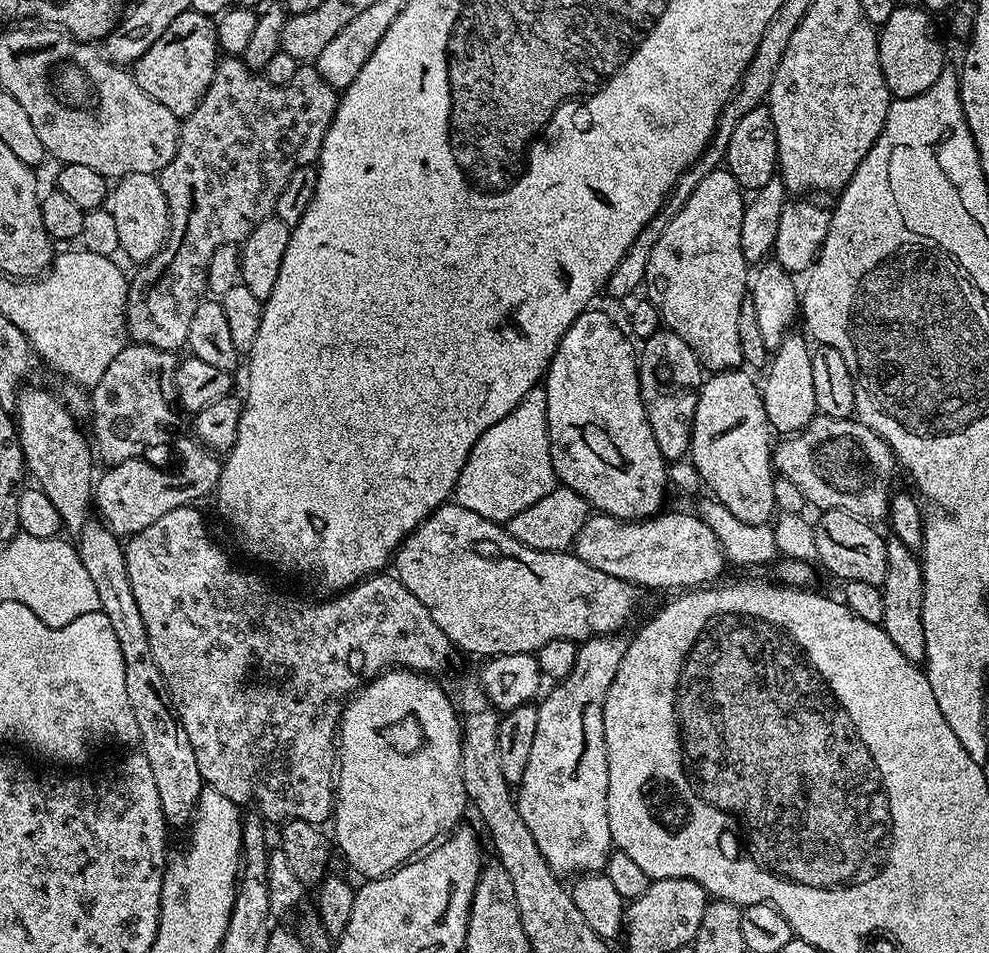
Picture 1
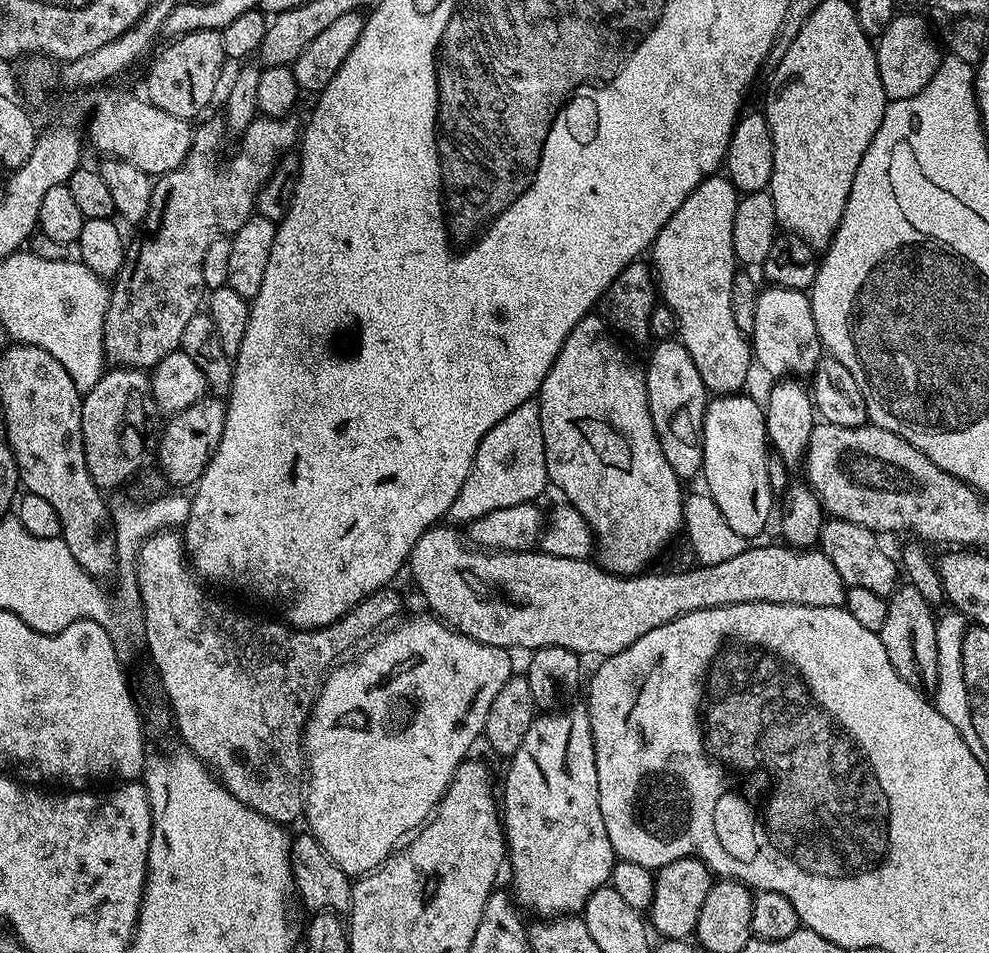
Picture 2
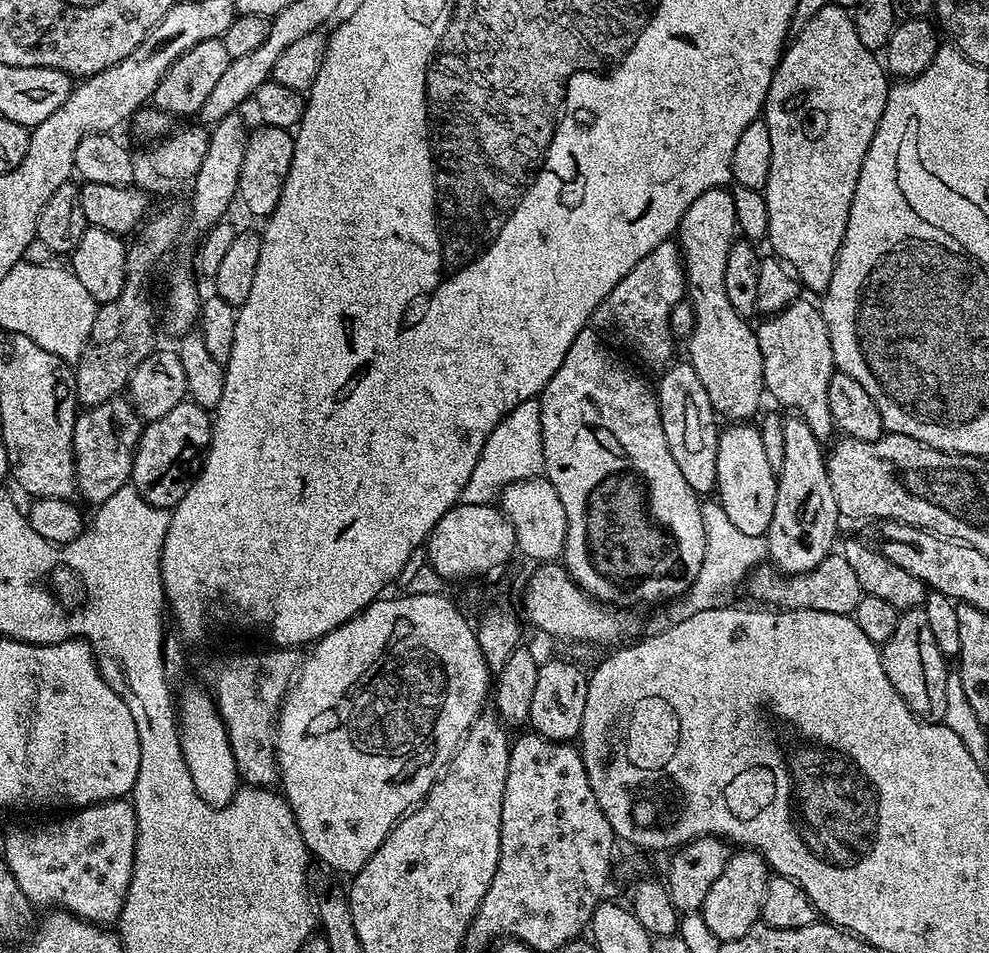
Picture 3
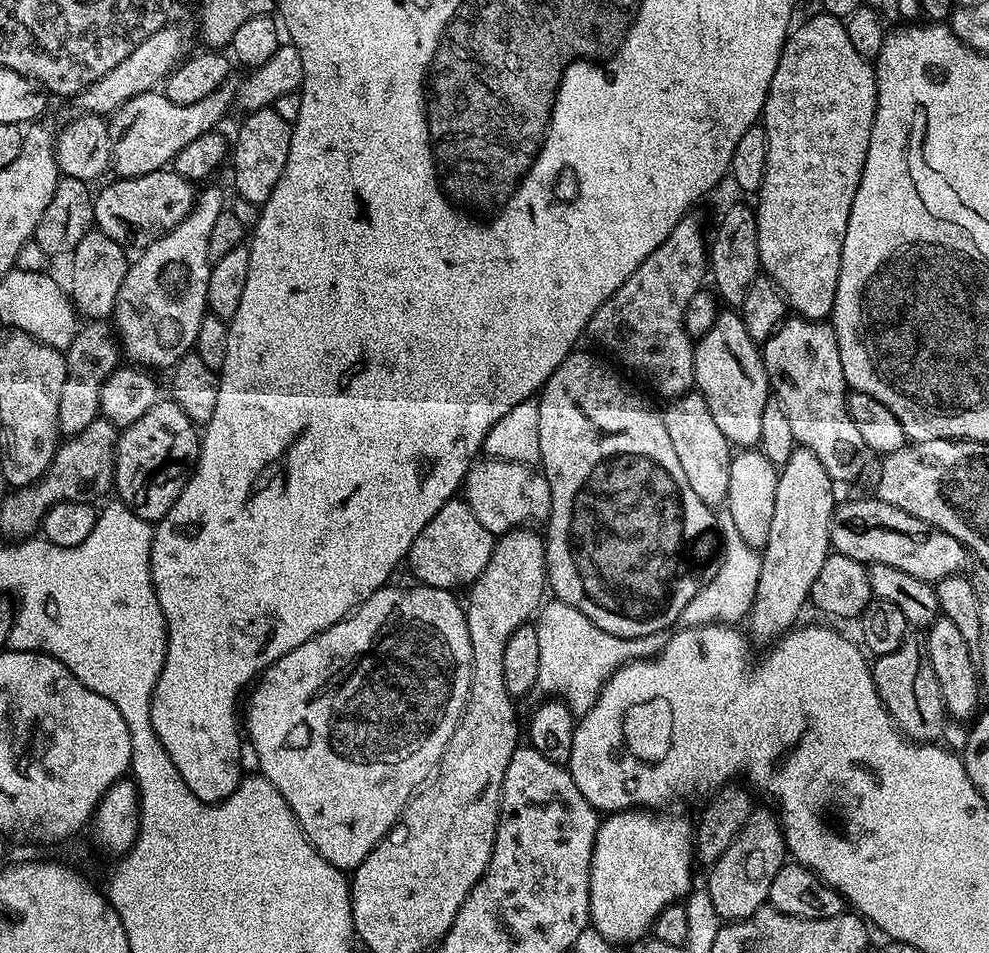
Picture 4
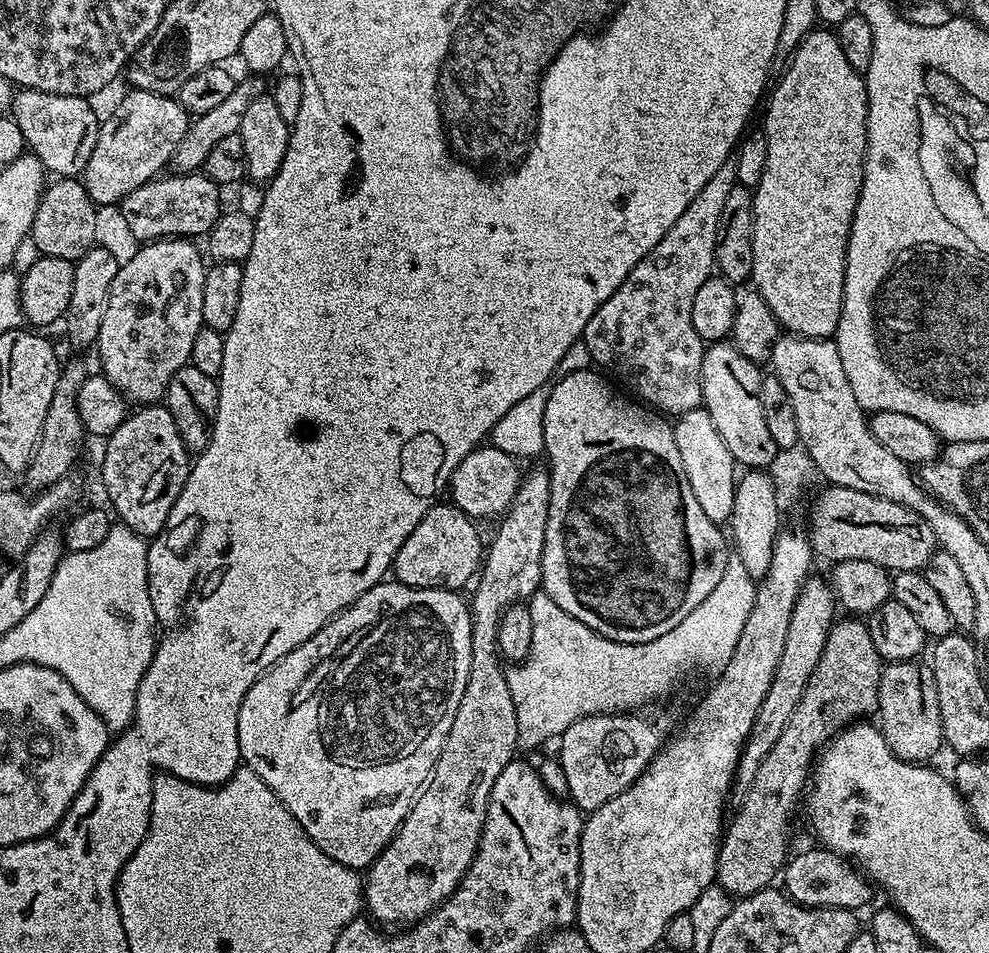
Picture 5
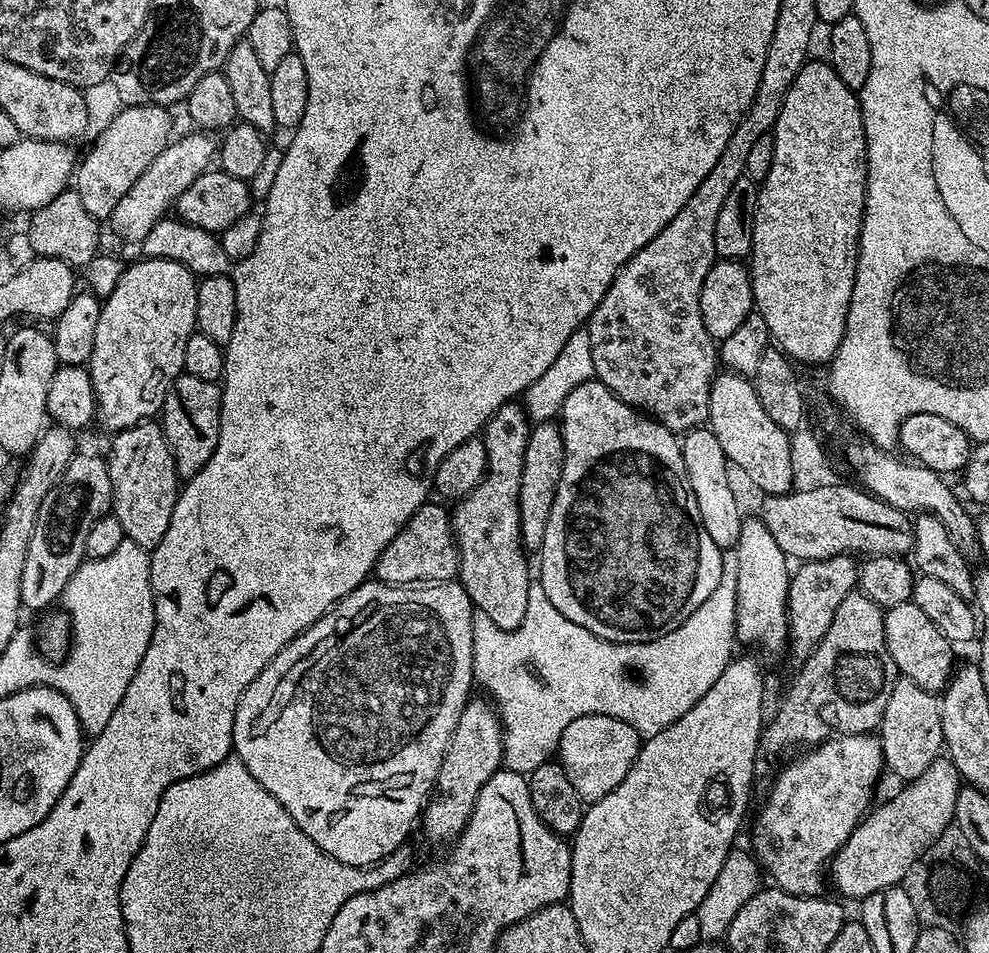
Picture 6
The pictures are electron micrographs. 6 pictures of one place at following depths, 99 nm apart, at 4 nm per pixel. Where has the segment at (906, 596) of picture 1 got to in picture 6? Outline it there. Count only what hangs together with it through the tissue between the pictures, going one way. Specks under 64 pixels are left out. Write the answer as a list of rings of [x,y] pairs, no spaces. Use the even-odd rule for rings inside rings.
[[[897,679],[890,690],[890,702],[886,702],[886,710],[880,719],[878,735],[887,771],[892,771],[900,782],[918,778],[918,774],[922,774],[922,770],[926,770],[930,762],[942,755],[942,749],[945,747],[940,700],[914,682]]]

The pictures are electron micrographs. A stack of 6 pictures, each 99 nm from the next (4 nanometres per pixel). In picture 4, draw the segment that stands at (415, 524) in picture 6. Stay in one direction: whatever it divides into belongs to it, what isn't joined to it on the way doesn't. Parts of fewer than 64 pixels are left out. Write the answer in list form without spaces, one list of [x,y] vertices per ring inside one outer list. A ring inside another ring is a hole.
[[[453,498],[422,526],[422,534],[414,538],[414,546],[408,551],[406,568],[420,579],[417,581],[423,587],[464,590],[480,577],[482,570],[486,570],[486,562],[490,562],[495,545],[492,532],[474,518],[474,510],[470,510],[463,499]]]

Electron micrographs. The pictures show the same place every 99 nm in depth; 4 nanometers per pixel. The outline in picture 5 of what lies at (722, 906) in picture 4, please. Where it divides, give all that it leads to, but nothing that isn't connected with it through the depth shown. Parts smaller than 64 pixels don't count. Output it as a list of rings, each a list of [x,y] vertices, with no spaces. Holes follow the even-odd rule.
[[[843,618],[837,619],[833,623],[832,629],[828,632],[828,637],[826,638],[826,646],[822,650],[822,658],[818,662],[818,666],[814,670],[814,674],[810,678],[810,682],[806,686],[806,690],[802,694],[802,698],[798,702],[798,706],[794,710],[794,714],[790,714],[790,720],[786,722],[785,729],[782,730],[782,734],[779,735],[778,740],[771,747],[770,752],[766,754],[765,758],[762,760],[761,765],[758,766],[758,772],[754,777],[754,782],[751,783],[748,792],[742,796],[742,802],[744,805],[741,806],[740,810],[737,812],[736,817],[729,819],[727,821],[726,827],[722,833],[722,839],[720,841],[720,853],[716,856],[716,879],[715,883],[719,887],[723,888],[729,896],[733,898],[739,898],[741,896],[749,896],[754,894],[758,890],[769,887],[773,883],[772,880],[781,875],[782,869],[789,859],[790,851],[788,852],[788,823],[791,822],[792,811],[796,808],[796,799],[801,799],[802,793],[806,788],[806,781],[810,776],[810,769],[814,764],[814,757],[817,755],[818,750],[823,749],[827,745],[828,741],[832,739],[833,736],[838,732],[844,731],[845,728],[849,727],[853,722],[859,721],[861,718],[868,718],[868,716],[877,711],[876,703],[878,702],[878,686],[880,685],[880,674],[882,671],[882,661],[878,650],[874,646],[874,638],[870,638],[870,630],[868,629],[867,623],[860,618],[844,618],[848,620],[843,620]]]

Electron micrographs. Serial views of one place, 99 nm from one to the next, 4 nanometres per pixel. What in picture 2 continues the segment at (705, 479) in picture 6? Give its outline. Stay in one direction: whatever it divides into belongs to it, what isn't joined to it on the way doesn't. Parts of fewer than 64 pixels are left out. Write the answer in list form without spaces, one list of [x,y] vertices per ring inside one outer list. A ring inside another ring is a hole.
[[[679,339],[662,340],[655,347],[644,368],[650,414],[670,470],[681,481],[688,482],[695,476],[697,479],[704,466],[704,415],[710,393],[702,382],[702,374],[698,374],[698,366],[694,366],[694,358],[690,358]]]

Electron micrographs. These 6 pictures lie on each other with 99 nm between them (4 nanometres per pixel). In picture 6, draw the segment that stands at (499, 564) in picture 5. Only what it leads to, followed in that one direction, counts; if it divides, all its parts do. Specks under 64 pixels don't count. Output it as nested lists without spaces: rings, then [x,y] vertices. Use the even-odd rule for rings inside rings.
[[[533,423],[526,442],[526,454],[522,458],[522,478],[518,492],[520,537],[525,549],[538,550],[542,546],[542,538],[546,538],[546,522],[550,522],[550,510],[554,506],[554,494],[558,494],[563,465],[564,443],[559,423]],[[487,699],[469,701],[458,718],[458,726],[454,726],[454,734],[436,775],[434,795],[425,803],[422,813],[424,836],[430,843],[447,845],[455,841],[474,810],[478,794],[482,794],[482,786],[490,782],[494,773],[501,771],[503,763],[504,730],[500,713]]]

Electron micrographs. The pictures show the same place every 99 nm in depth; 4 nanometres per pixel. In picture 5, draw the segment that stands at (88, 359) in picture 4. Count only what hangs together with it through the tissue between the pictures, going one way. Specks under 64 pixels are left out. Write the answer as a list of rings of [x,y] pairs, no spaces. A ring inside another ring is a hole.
[[[72,360],[63,365],[58,378],[58,386],[54,386],[54,398],[50,398],[50,410],[46,410],[46,422],[42,422],[42,434],[38,446],[34,450],[34,458],[29,462],[28,469],[22,473],[22,480],[32,490],[43,490],[69,475],[68,471],[76,464],[80,451],[84,448],[86,433],[84,423],[78,414],[78,390],[80,384],[90,375],[80,360]]]

